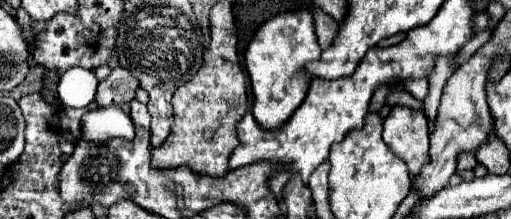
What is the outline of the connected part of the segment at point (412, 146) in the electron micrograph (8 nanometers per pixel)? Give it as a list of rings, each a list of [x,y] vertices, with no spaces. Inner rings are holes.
[[[395,105],[383,122],[383,140],[399,158],[405,160],[411,174],[427,164],[429,122],[421,110]]]

